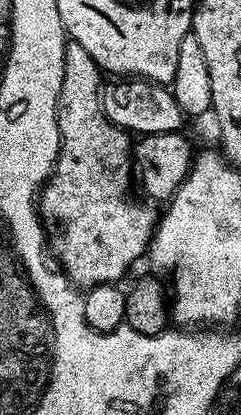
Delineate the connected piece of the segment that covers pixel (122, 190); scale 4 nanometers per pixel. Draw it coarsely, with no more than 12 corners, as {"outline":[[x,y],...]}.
{"outline":[[66,41],[61,147],[39,191],[81,288],[142,261],[159,221],[129,202],[130,135],[97,61]]}

